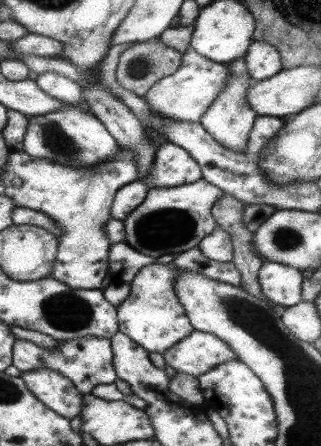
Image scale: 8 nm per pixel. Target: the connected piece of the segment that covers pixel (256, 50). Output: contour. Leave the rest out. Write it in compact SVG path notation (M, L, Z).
M254 40L244 57L253 81L261 81L284 69L277 48L267 42Z

